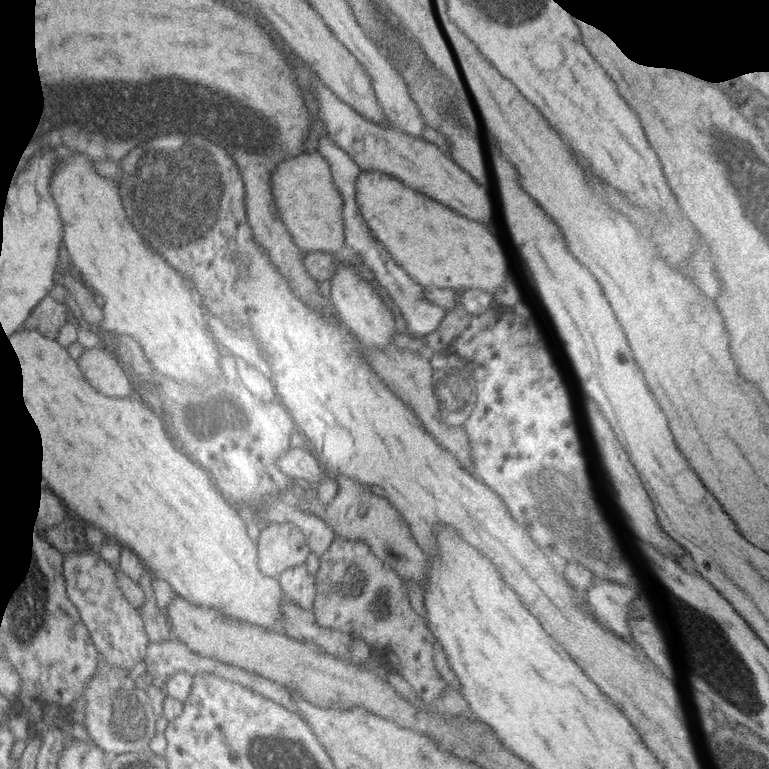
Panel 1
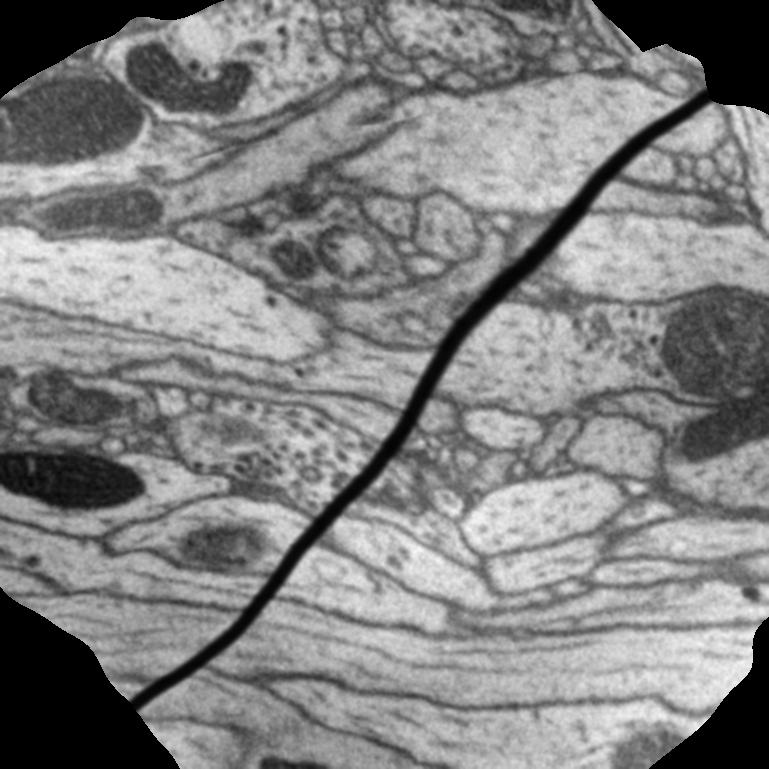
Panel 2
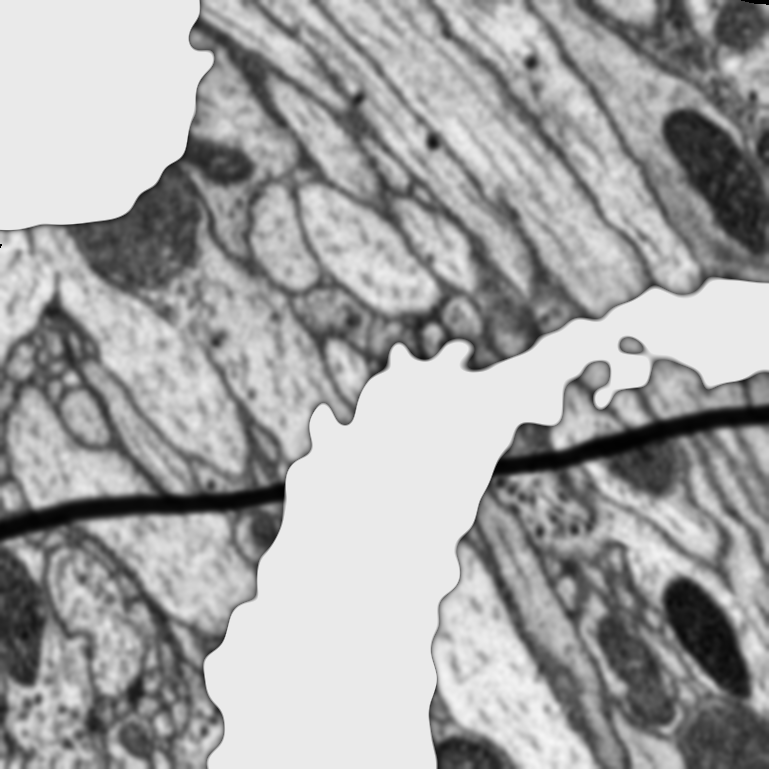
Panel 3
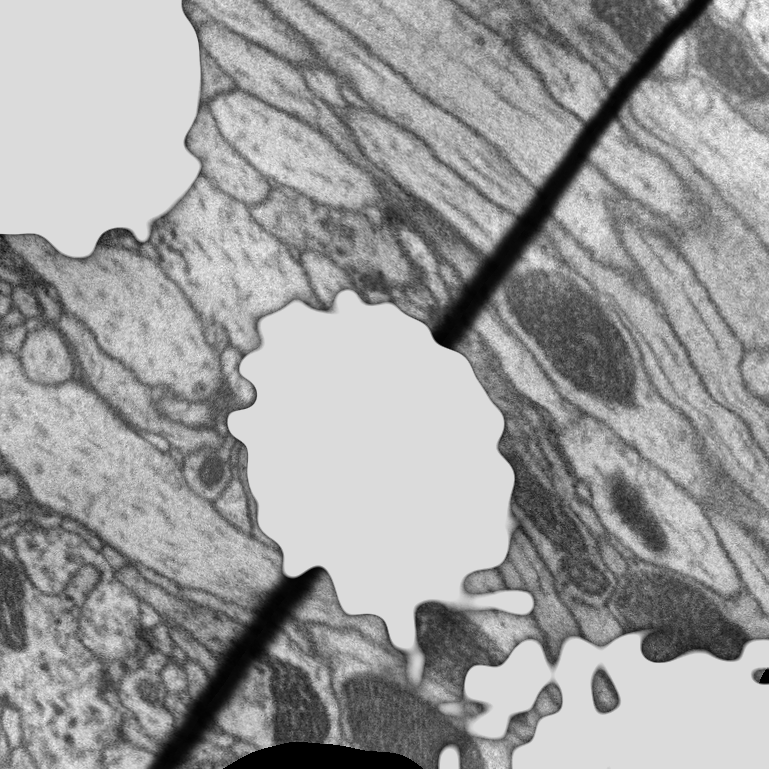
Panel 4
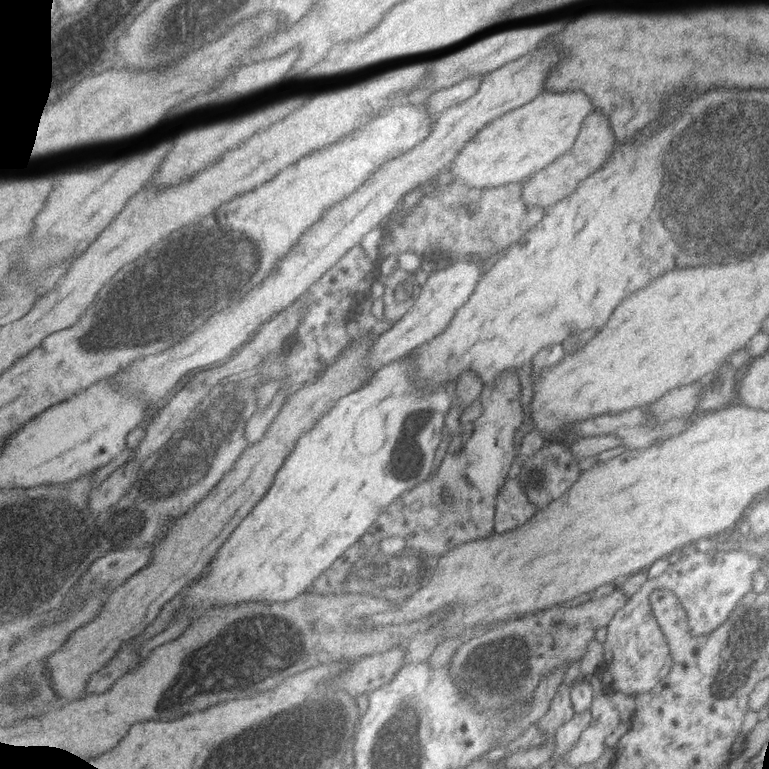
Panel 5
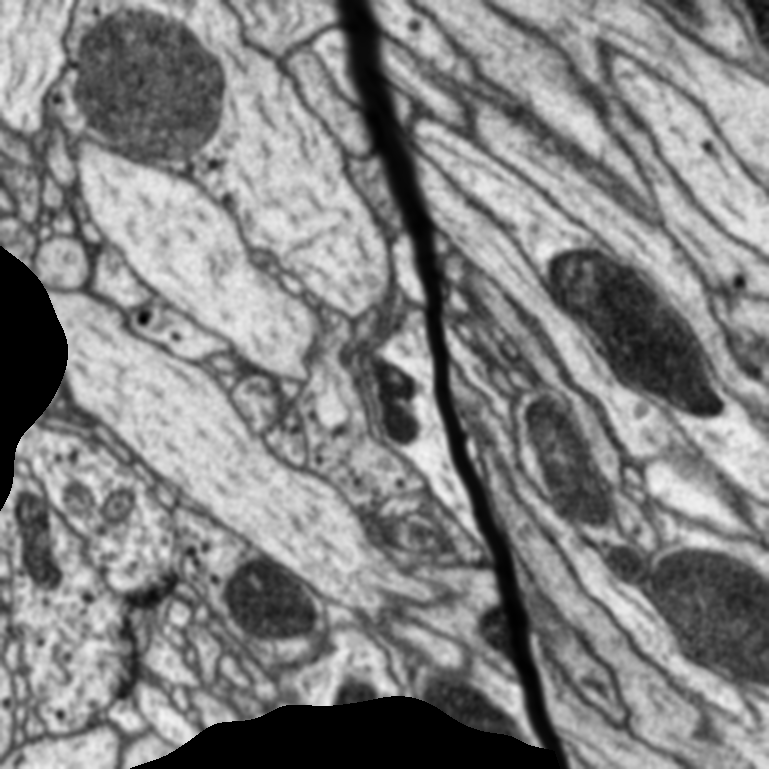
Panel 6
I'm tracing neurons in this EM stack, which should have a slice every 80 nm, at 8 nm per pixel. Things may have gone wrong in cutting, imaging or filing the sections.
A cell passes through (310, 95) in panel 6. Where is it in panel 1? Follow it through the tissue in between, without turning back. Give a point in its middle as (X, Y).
(308, 203)

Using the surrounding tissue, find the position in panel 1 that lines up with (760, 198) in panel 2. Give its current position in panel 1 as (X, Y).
(44, 275)

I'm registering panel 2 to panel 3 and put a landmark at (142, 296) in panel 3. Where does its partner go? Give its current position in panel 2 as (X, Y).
(669, 301)

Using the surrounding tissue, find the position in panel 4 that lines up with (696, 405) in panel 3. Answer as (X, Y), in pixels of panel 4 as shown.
(622, 234)

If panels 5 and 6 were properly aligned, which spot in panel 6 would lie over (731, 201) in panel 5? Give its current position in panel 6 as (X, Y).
(144, 103)

